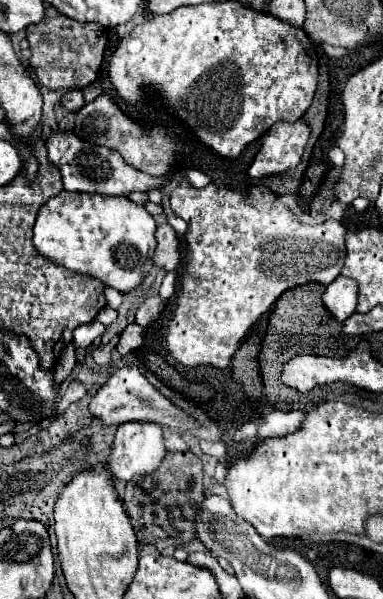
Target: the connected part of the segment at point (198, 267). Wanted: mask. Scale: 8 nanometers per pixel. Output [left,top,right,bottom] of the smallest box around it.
[167,172,347,368]

